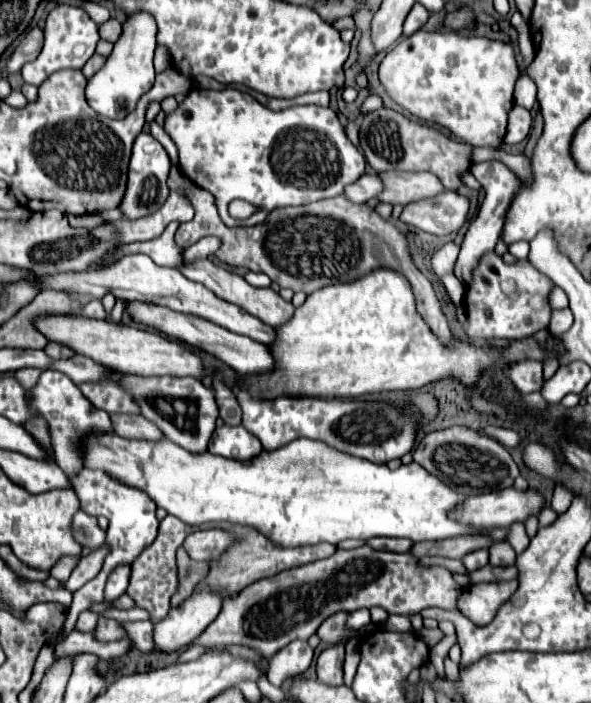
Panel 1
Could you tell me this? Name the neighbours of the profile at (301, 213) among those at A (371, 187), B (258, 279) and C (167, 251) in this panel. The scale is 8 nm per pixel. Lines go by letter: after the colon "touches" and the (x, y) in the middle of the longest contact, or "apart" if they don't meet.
A: touches (352, 200)
B: touches (263, 273)
C: touches (174, 239)

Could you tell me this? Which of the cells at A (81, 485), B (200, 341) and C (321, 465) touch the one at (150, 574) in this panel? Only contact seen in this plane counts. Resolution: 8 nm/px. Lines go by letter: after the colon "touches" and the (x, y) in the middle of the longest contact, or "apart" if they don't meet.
A: touches (149, 544)
B: apart
C: touches (183, 520)

